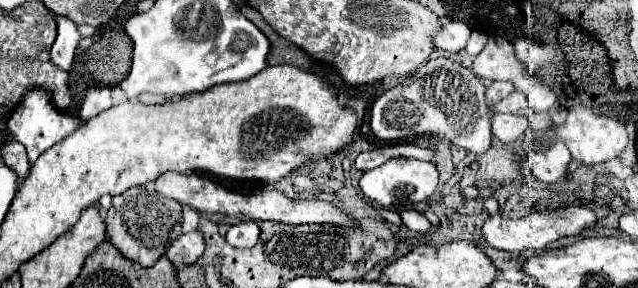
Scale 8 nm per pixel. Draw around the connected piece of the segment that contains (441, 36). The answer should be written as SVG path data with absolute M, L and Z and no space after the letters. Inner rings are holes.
M444 20L440 32L434 36L434 48L446 50L446 52L460 52L466 48L470 34L472 34L472 30L464 22Z

